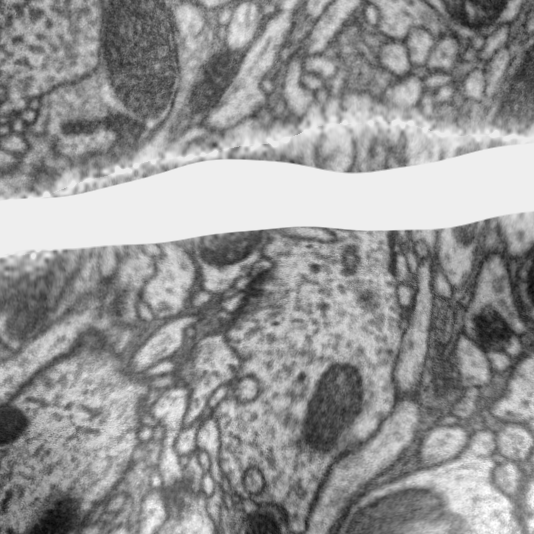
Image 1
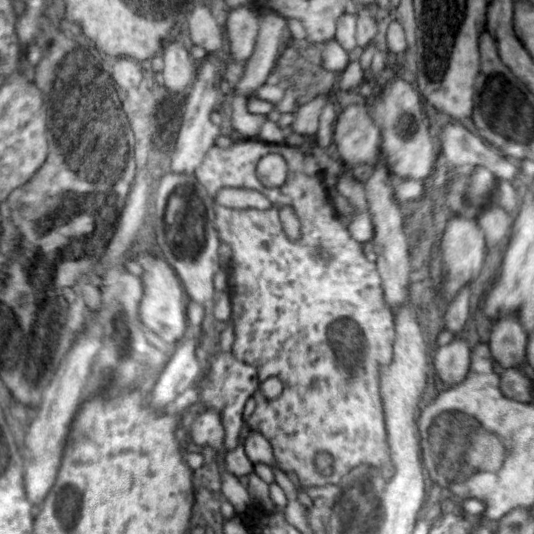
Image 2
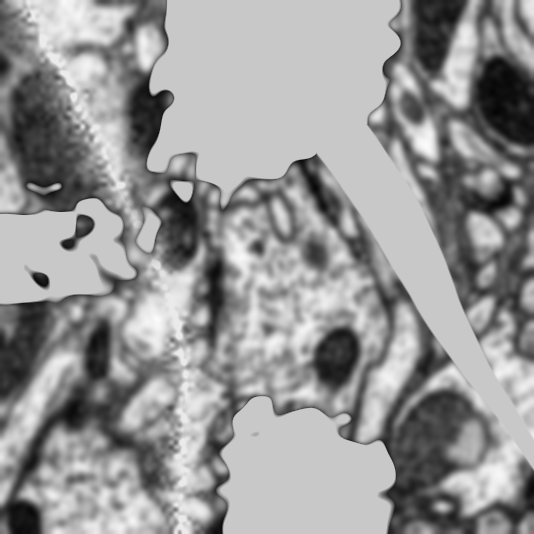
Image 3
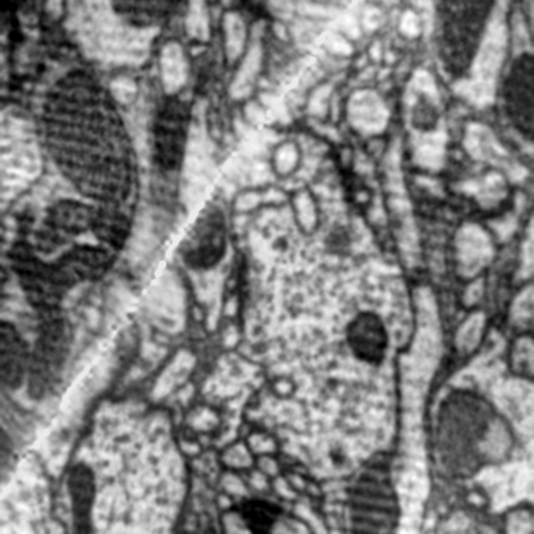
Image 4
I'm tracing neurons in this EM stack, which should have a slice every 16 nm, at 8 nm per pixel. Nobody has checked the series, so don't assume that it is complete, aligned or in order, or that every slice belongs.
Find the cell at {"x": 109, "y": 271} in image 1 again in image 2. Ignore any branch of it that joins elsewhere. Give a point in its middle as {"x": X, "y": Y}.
{"x": 93, "y": 295}

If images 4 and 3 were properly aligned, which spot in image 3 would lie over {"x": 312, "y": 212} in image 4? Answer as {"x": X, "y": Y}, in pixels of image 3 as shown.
{"x": 288, "y": 218}

